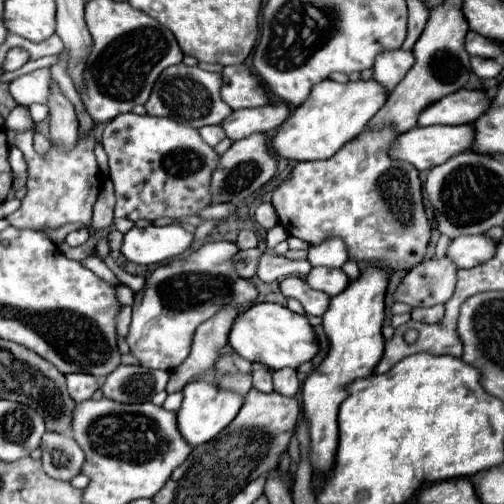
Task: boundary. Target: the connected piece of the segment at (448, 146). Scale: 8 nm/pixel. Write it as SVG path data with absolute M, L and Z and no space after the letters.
M464 124L464 126L428 126L428 128L416 126L416 128L396 136L388 154L390 154L390 158L410 162L418 170L430 170L430 168L446 162L448 158L464 152L472 144L472 138L474 138L474 134L472 134L470 124Z

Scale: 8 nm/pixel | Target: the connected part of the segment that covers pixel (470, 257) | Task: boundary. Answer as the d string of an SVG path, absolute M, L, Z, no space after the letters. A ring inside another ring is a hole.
M486 234L474 236L460 236L454 238L448 246L448 256L454 260L458 268L472 268L476 264L488 262L496 254L498 242Z

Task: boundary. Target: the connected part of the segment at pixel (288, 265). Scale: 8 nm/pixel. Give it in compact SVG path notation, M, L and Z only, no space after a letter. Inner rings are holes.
M262 254L260 256L260 266L258 266L258 278L264 282L272 282L276 278L284 278L290 274L308 274L312 270L308 260L288 260L282 256L272 256L272 254Z

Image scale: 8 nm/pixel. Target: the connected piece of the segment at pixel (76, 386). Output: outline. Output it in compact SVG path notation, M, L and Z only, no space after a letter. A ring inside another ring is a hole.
M68 374L68 392L74 402L84 402L90 400L92 394L98 390L98 382L90 374Z

